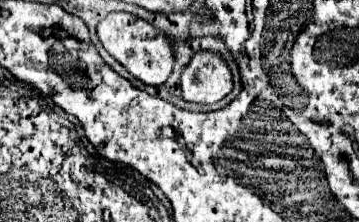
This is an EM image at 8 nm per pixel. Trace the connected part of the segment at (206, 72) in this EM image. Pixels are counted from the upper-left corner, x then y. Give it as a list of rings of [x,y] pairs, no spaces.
[[[200,51],[182,73],[182,99],[200,105],[218,103],[232,91],[232,73],[216,53]]]

